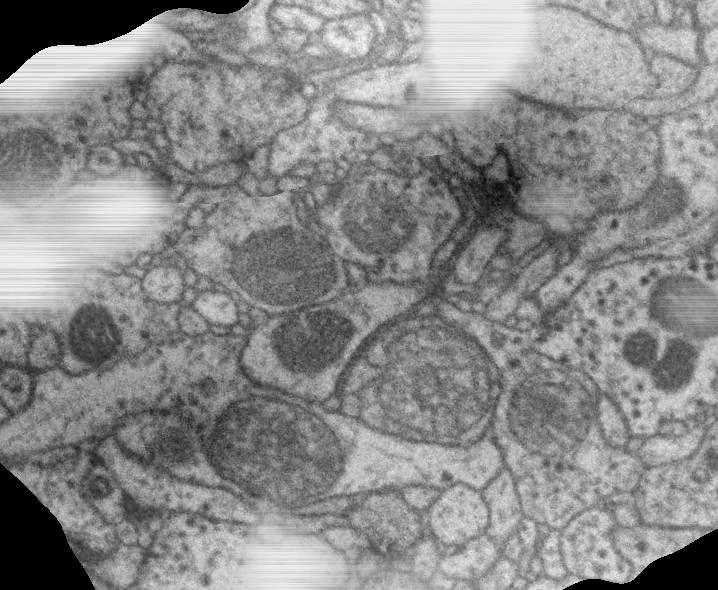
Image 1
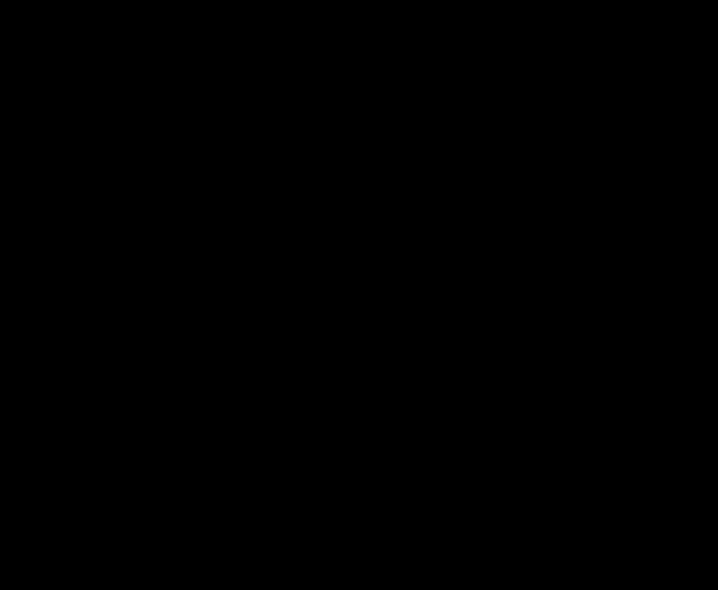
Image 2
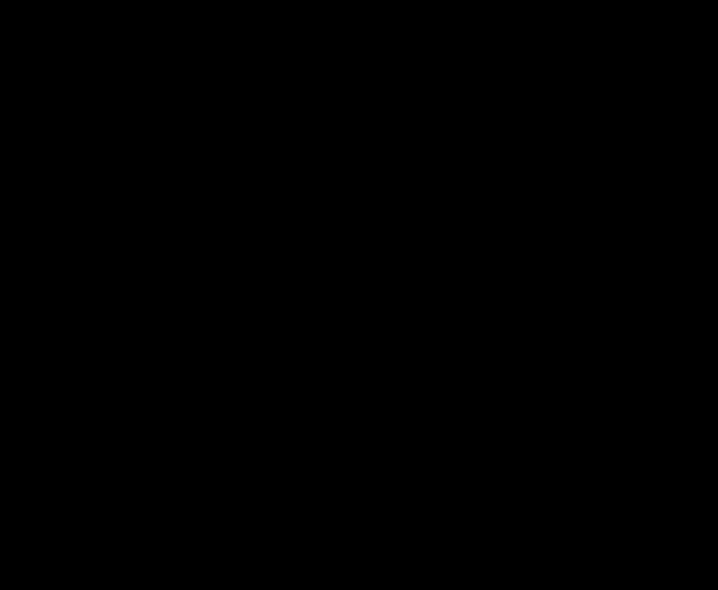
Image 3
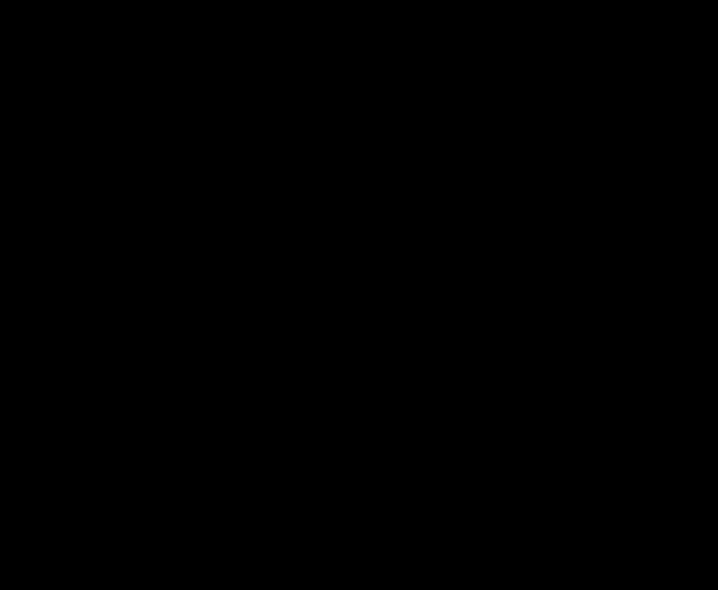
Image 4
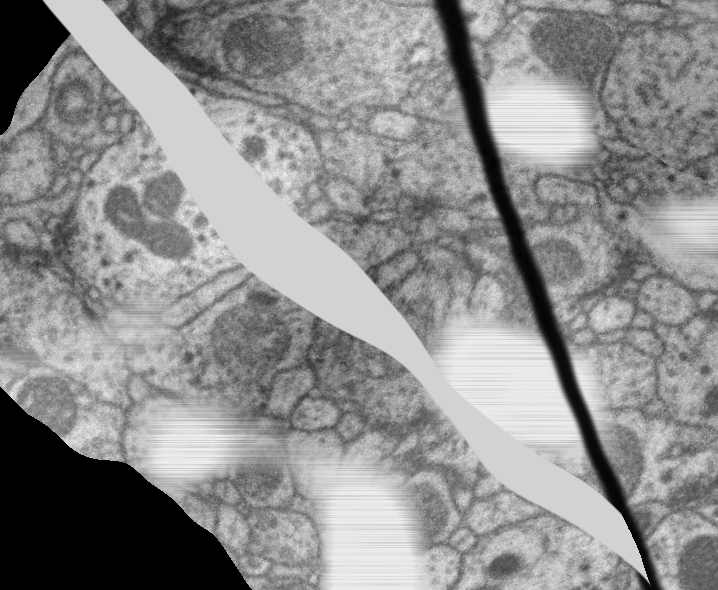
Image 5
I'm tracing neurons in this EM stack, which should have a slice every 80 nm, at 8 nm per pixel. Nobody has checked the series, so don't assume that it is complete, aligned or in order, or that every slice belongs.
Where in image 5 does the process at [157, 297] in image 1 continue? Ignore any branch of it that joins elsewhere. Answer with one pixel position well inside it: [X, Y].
[662, 299]

